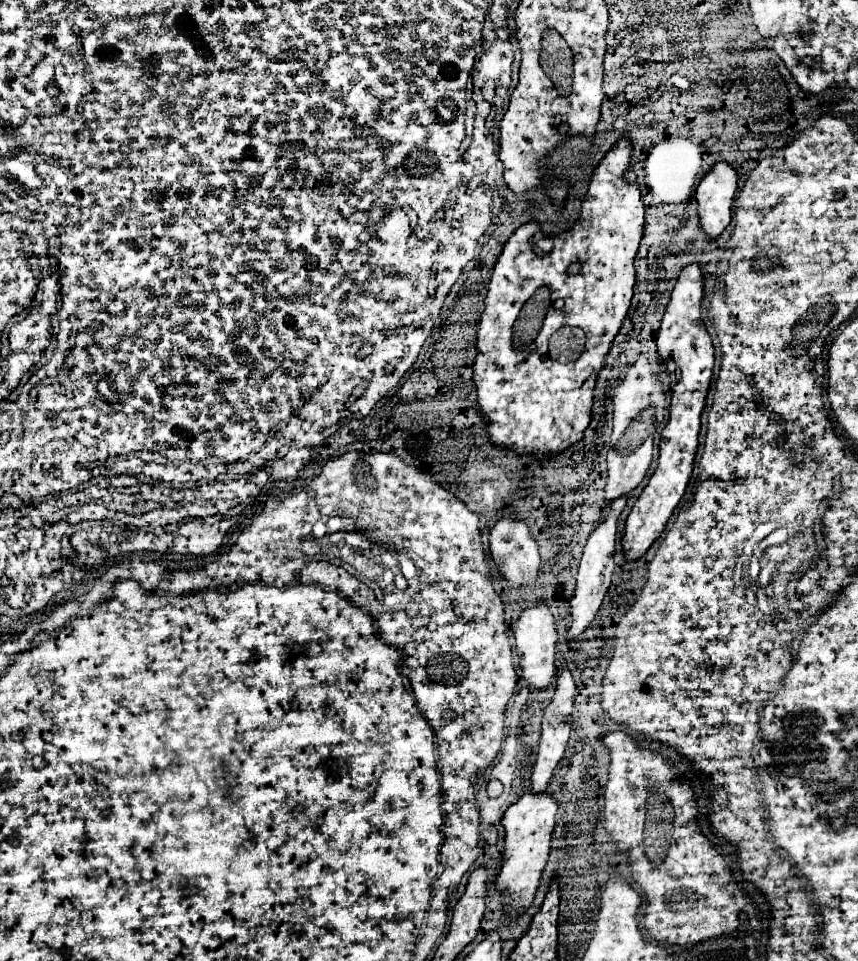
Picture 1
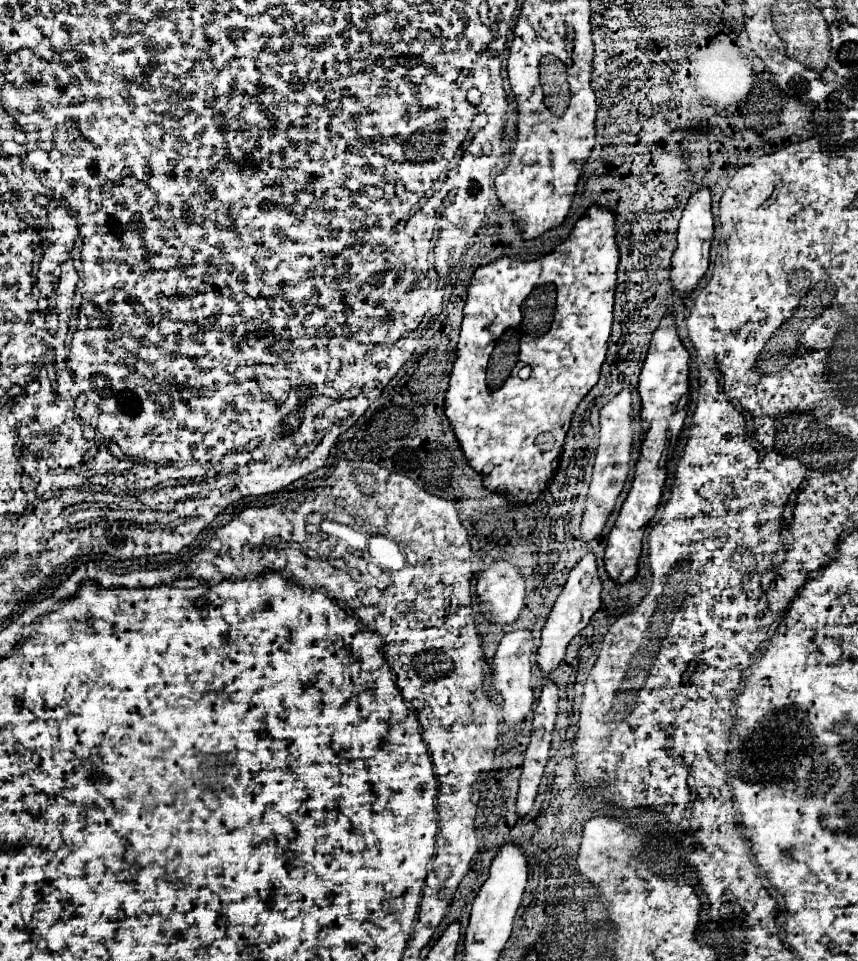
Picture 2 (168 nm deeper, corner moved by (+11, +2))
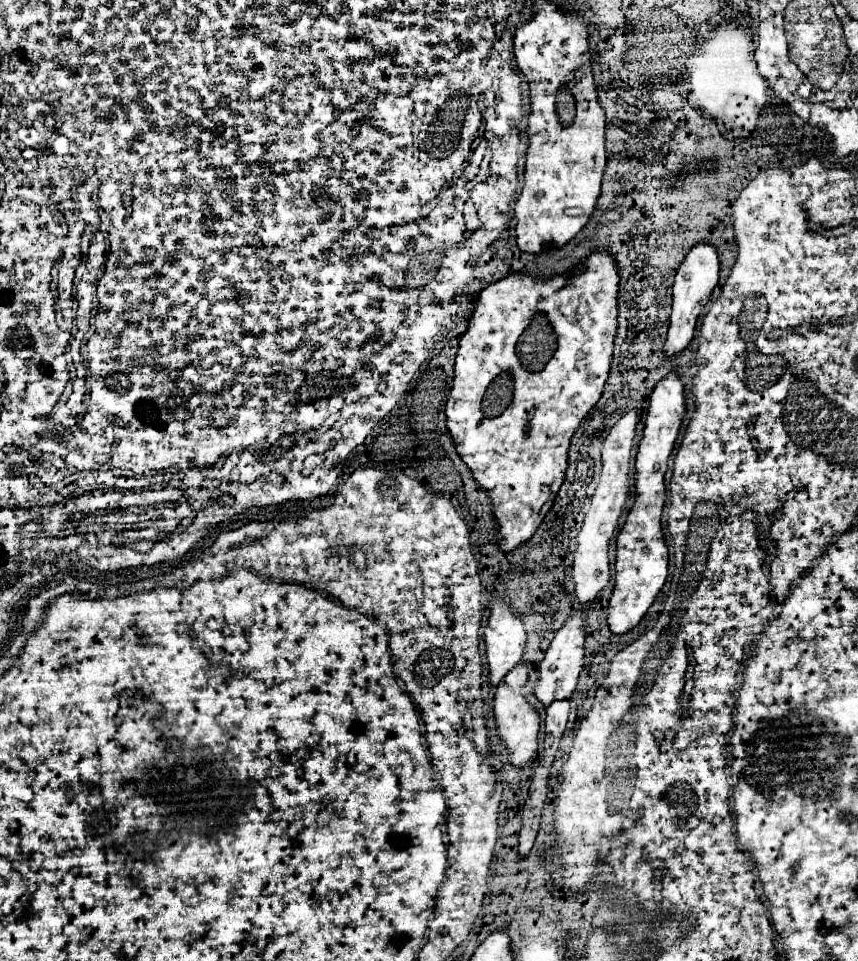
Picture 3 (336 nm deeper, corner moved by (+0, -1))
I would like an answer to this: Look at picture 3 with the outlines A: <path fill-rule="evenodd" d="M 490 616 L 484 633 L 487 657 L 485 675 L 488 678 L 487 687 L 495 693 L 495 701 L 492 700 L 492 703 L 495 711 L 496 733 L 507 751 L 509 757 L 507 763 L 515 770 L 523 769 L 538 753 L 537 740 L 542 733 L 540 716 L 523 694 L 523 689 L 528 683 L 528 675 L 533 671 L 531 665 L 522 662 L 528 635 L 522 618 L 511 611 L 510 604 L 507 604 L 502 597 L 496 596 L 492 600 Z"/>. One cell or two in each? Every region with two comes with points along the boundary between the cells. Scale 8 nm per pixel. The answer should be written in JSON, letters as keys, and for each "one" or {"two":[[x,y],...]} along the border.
{"A":{"two":[[521,662],[512,667],[492,690]]}}

